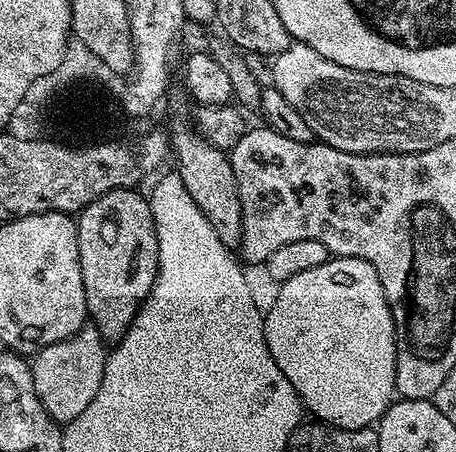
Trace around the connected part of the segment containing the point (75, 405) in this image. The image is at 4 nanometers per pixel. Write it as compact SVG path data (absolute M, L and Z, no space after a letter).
M93 326L82 327L68 338L52 342L52 346L44 346L39 352L33 353L30 373L34 379L34 389L55 424L70 424L80 418L84 410L88 410L92 398L96 398L96 390L100 390L100 382L104 382L107 355L107 341Z

